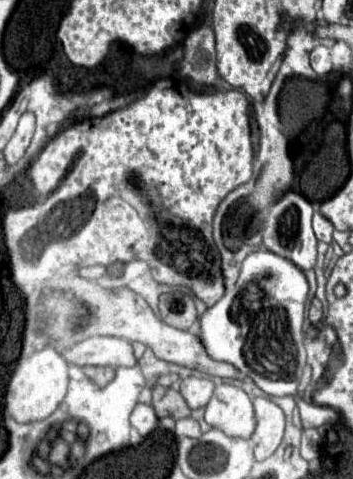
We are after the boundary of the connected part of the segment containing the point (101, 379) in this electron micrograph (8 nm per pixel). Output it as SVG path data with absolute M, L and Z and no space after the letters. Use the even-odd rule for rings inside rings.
M85 367L87 377L91 377L97 385L105 385L109 383L109 379L113 379L115 369L113 367Z

